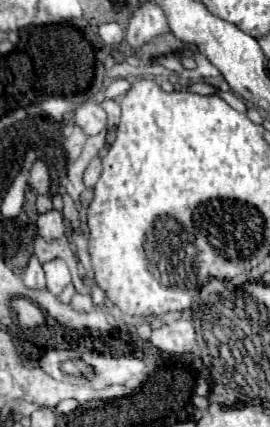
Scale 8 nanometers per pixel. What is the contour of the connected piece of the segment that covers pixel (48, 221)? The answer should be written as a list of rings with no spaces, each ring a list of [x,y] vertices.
[[[58,210],[40,214],[36,220],[36,226],[38,226],[38,236],[42,236],[44,240],[56,240],[56,238],[64,236],[62,212],[58,212]]]

